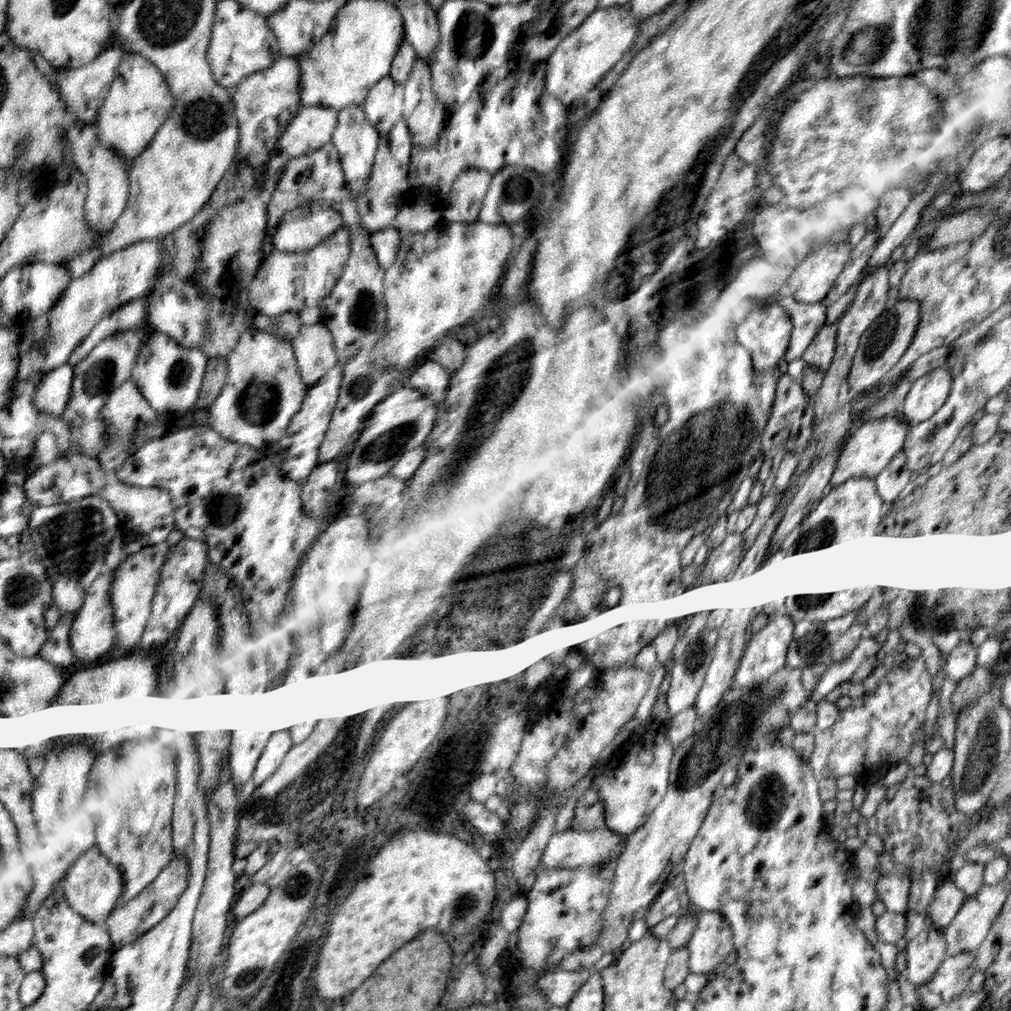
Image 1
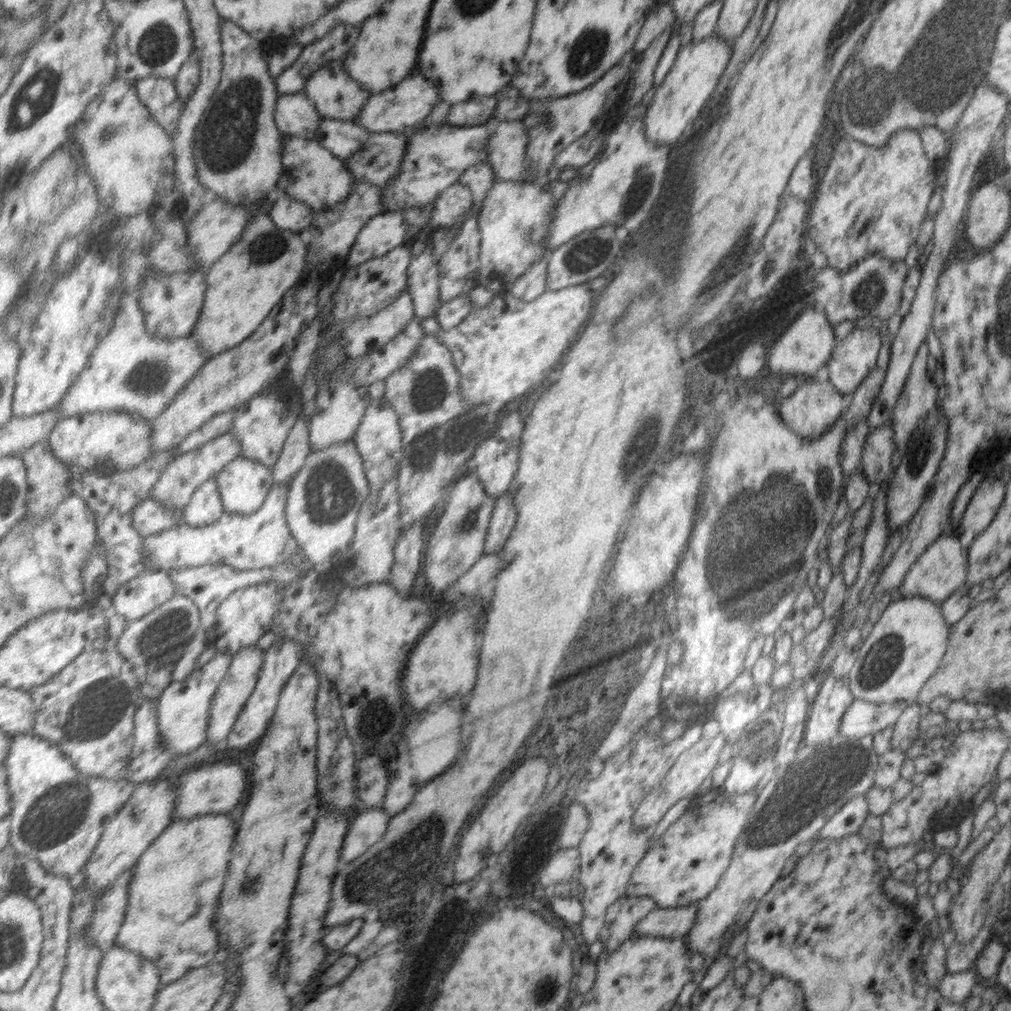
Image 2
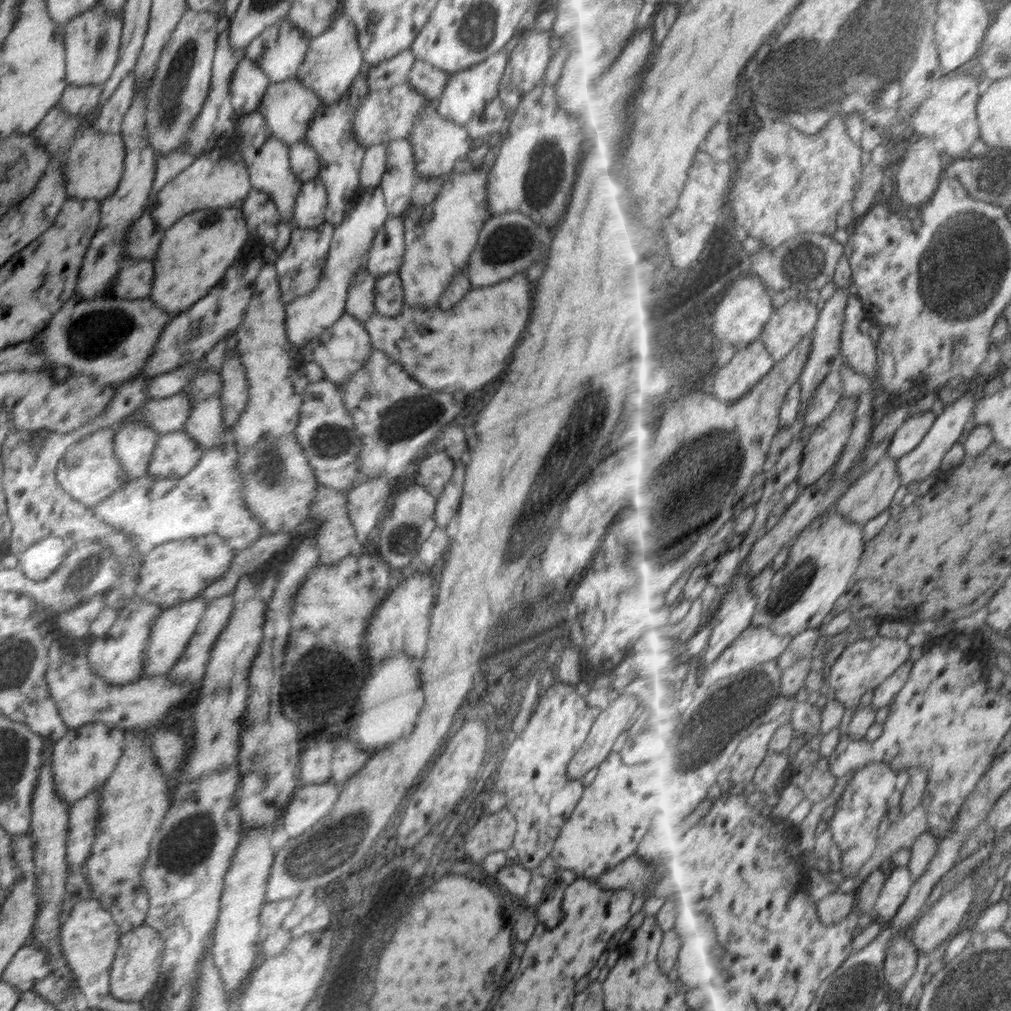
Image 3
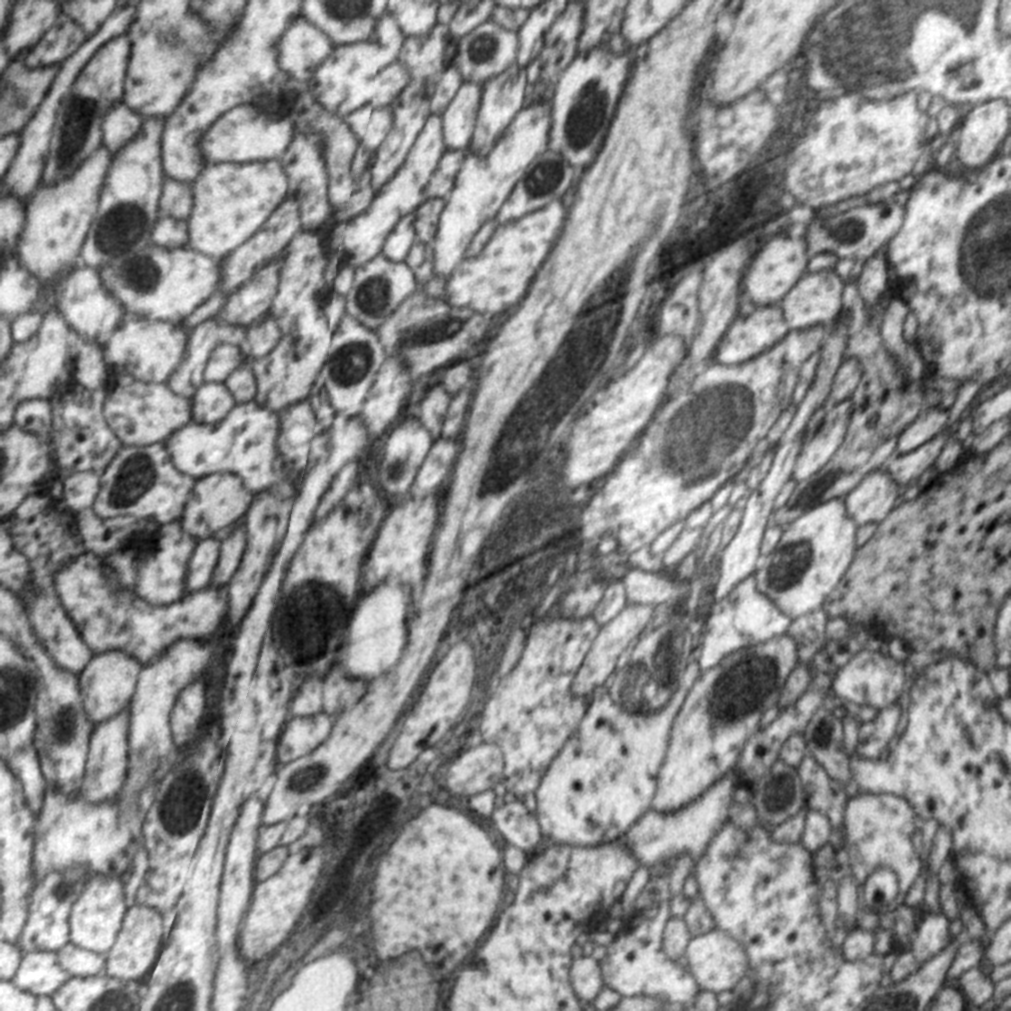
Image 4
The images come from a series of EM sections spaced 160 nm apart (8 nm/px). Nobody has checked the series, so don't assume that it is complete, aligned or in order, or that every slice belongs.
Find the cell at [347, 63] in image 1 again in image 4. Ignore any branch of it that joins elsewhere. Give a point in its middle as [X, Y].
[486, 52]

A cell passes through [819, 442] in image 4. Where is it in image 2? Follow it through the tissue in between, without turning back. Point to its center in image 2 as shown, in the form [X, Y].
[920, 463]

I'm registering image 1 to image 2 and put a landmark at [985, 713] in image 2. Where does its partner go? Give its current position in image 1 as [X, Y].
[913, 648]

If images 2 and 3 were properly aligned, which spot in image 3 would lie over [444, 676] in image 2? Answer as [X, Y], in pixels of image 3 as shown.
[391, 641]

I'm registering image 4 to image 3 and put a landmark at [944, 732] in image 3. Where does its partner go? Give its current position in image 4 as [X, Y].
[967, 764]

